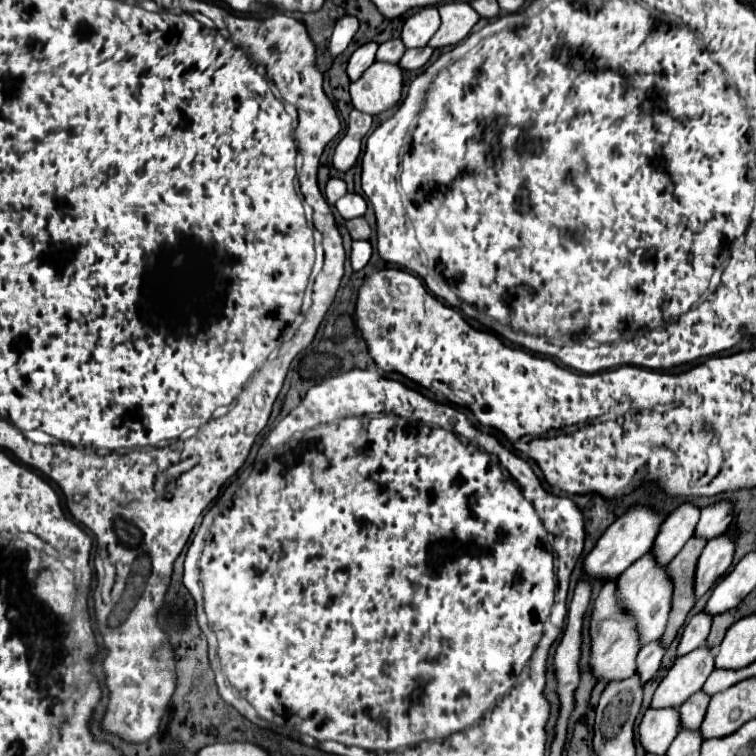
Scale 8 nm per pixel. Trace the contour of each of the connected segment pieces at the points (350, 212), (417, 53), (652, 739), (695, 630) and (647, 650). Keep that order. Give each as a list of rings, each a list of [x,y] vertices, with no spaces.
[[[353,192],[353,194],[345,194],[343,198],[339,198],[339,200],[335,202],[335,208],[337,208],[337,212],[339,212],[345,220],[351,220],[351,218],[359,218],[359,216],[365,214],[367,202],[365,202],[363,196],[359,196],[359,194]]]
[[[423,46],[423,48],[413,48],[413,50],[407,50],[399,62],[401,68],[405,70],[417,70],[417,68],[423,68],[429,58],[433,54],[433,48],[431,46]]]
[[[649,708],[639,724],[639,738],[647,752],[665,754],[679,730],[681,714],[677,708]]]
[[[705,612],[695,614],[683,630],[683,636],[681,636],[681,642],[679,642],[679,648],[677,648],[677,656],[683,656],[683,654],[703,646],[709,632],[711,632],[711,624],[713,624],[711,614],[705,614]]]
[[[661,638],[653,640],[645,648],[641,648],[641,654],[637,656],[637,672],[641,674],[643,680],[651,680],[655,676],[665,652],[667,652],[667,648],[663,646]]]

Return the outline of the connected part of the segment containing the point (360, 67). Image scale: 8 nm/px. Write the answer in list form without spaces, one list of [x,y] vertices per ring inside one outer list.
[[[369,42],[369,44],[363,44],[355,50],[355,54],[351,56],[351,60],[347,64],[347,74],[351,80],[359,80],[361,74],[375,62],[377,48],[379,48],[377,42]]]

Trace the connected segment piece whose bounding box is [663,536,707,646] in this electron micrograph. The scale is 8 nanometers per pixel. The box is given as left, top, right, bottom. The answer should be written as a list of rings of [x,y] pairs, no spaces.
[[[693,536],[683,546],[683,550],[669,562],[669,574],[675,582],[675,590],[673,590],[673,610],[669,614],[669,626],[663,634],[665,646],[669,646],[673,642],[679,628],[685,624],[685,618],[687,618],[689,610],[697,602],[697,596],[695,596],[695,570],[697,570],[697,560],[699,560],[701,550],[705,548],[705,544],[707,544],[705,538]]]

